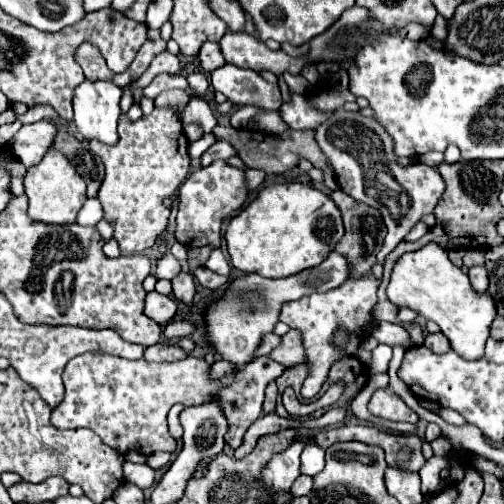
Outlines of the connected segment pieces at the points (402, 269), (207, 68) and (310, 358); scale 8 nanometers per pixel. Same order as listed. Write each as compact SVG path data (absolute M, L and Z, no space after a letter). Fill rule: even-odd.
M430 242L416 252L406 252L398 258L392 268L386 294L392 304L400 308L412 308L418 312L418 316L434 320L442 334L450 340L452 350L456 350L464 360L476 360L484 356L488 326L496 318L494 300L488 294L474 292L468 276L448 260L448 252L442 246L436 246L436 242Z
M204 42L204 46L200 48L198 58L200 58L200 64L202 64L204 72L212 72L212 70L216 70L216 68L226 64L224 56L220 54L218 42Z
M370 274L370 276L362 276L358 280L346 280L342 286L338 286L338 288L334 288L330 292L304 296L300 300L286 302L282 306L280 320L286 322L290 328L296 328L296 330L302 332L304 346L306 346L306 362L312 364L300 392L303 398L311 399L312 396L318 394L318 390L320 390L322 382L326 380L326 374L328 374L334 360L338 360L338 358L342 358L346 354L352 356L356 352L356 346L362 342L368 326L374 324L372 308L374 308L376 300L378 300L376 290L378 290L378 282ZM336 326L344 326L350 332L350 344L348 346L330 344L332 338L334 338Z

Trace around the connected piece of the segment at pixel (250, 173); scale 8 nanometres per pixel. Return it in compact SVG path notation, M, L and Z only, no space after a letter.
M244 170L244 182L248 184L250 190L256 190L256 188L262 184L264 176L266 176L266 174L264 174L262 170Z

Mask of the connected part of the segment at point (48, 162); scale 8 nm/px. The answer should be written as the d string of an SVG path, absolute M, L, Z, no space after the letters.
M48 150L38 166L32 166L24 178L26 196L30 200L28 216L44 224L72 224L86 202L86 182L64 154Z

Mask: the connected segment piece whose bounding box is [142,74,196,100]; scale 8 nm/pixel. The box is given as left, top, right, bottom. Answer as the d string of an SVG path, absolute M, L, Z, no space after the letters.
M158 74L142 92L144 92L144 96L146 98L156 98L160 92L164 92L164 90L170 90L170 88L182 88L190 98L192 96L196 96L196 94L192 94L190 90L188 90L188 80L184 78L184 76L180 76L180 74Z

